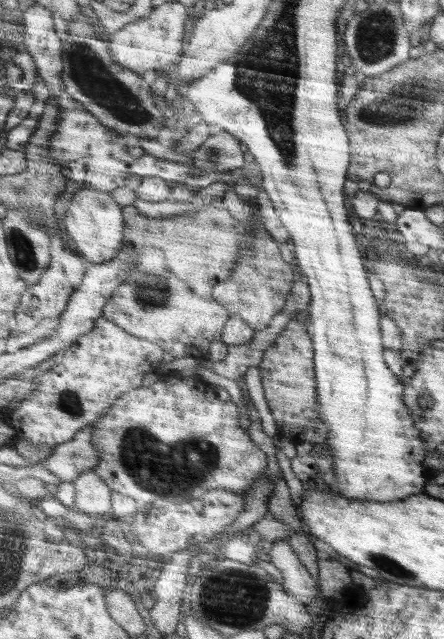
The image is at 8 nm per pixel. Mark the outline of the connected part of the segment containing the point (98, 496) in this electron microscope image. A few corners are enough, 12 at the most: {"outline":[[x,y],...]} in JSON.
{"outline":[[87,472],[76,480],[76,509],[108,517],[112,490]]}

